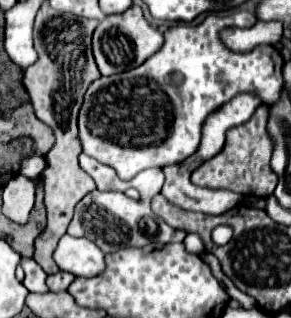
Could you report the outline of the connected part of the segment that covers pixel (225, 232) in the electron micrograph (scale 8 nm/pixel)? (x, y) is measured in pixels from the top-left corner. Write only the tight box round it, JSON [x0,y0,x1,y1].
[212,226,232,244]

